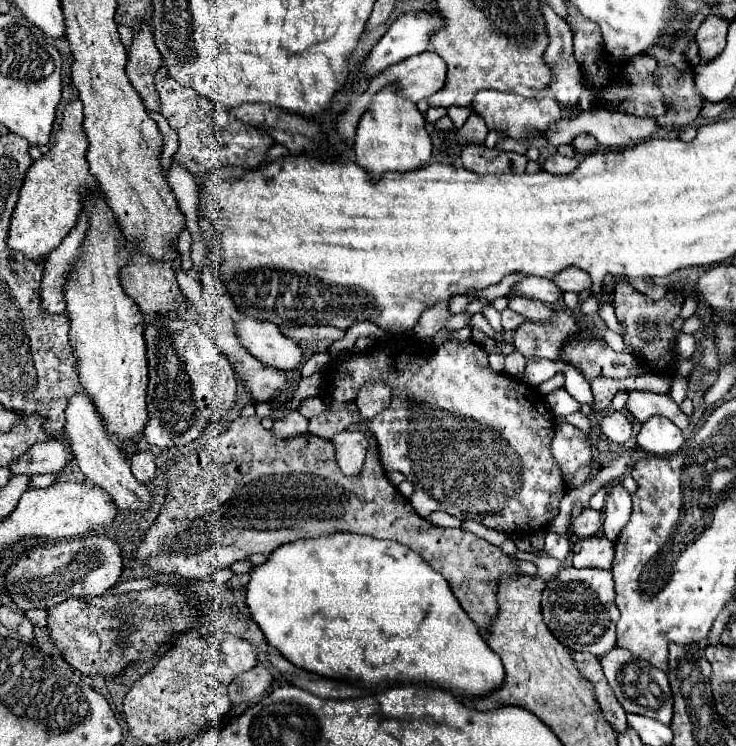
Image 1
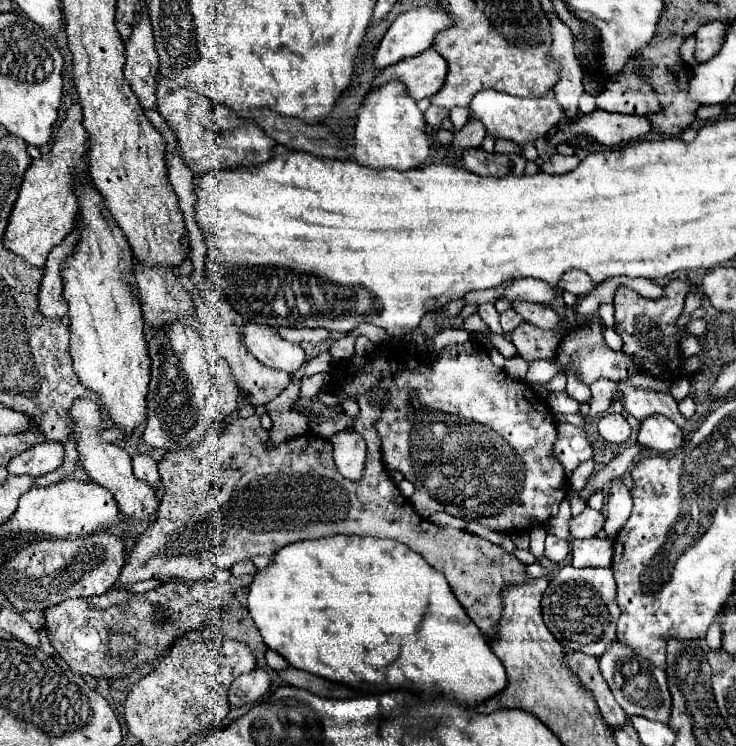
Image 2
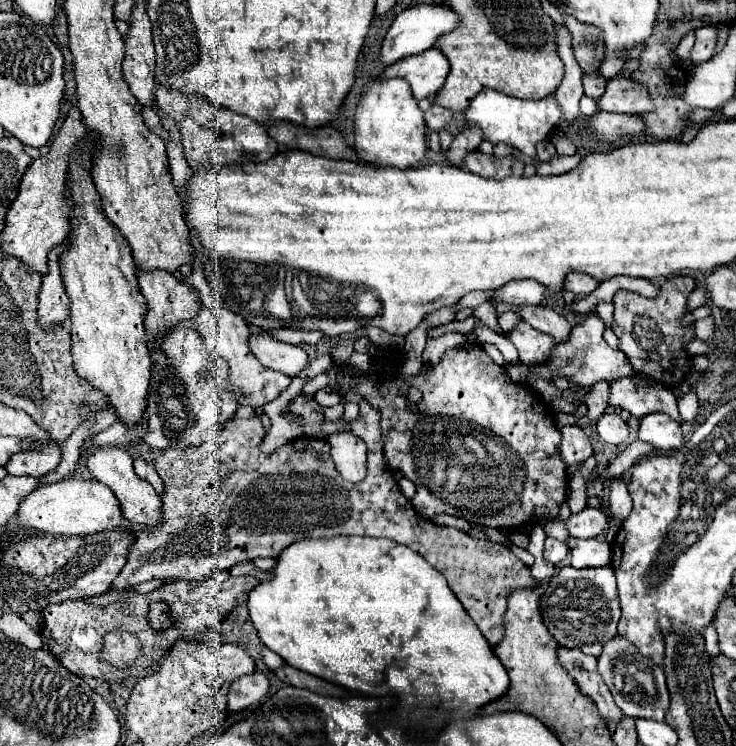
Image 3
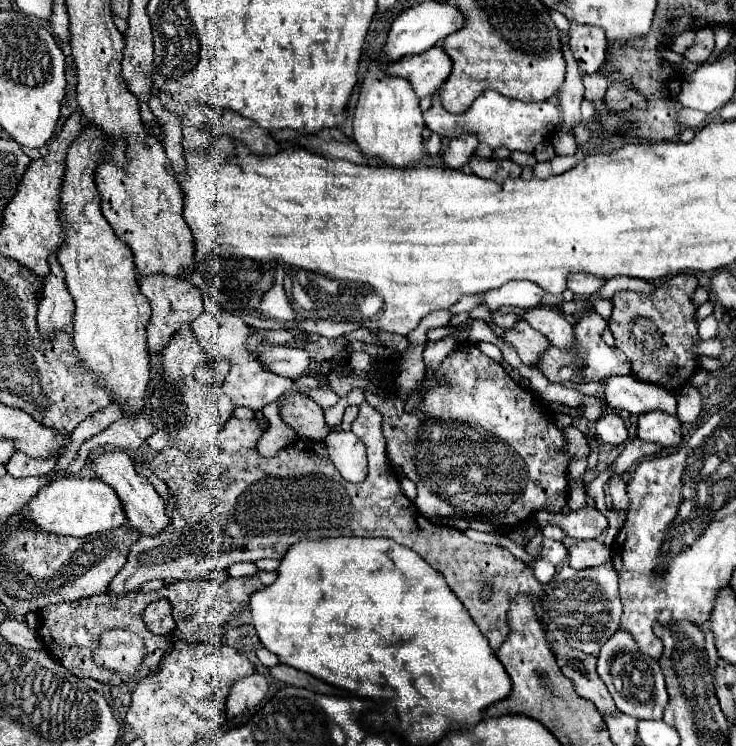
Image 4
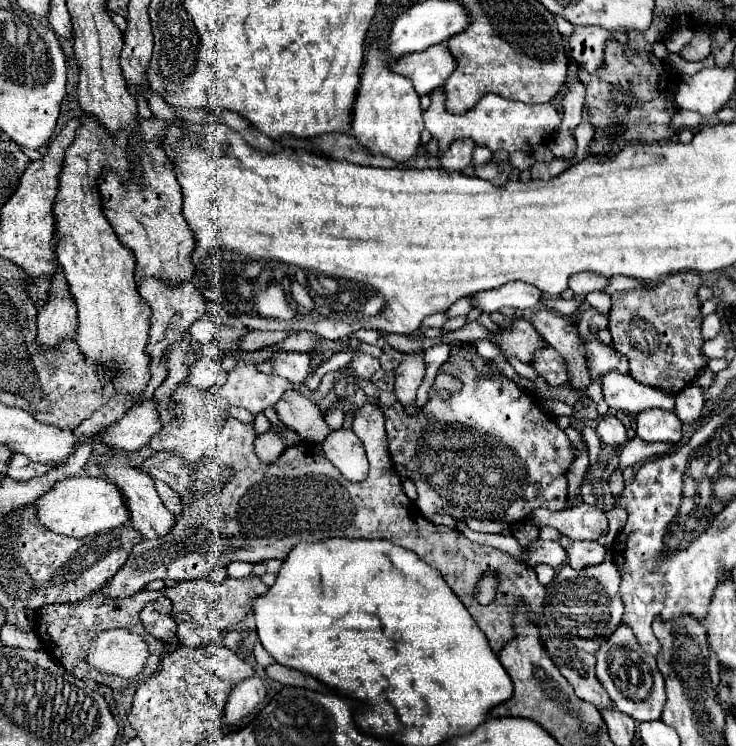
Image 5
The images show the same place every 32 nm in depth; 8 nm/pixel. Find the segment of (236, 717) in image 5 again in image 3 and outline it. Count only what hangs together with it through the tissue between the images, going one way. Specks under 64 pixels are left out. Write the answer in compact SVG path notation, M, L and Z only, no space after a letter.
M260 670L240 676L228 692L228 708L232 712L238 710L246 710L246 708L254 708L260 704L260 700L266 696L268 692L268 676Z

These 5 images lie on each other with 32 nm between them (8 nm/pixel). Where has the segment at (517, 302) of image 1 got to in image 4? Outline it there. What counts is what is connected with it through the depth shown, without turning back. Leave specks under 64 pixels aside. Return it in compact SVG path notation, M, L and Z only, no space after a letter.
M536 306L536 308L524 310L522 318L532 328L546 334L548 340L552 342L552 346L560 346L560 348L572 346L572 336L574 336L572 330L574 330L574 326L570 326L570 322L562 314L558 314L556 310L546 310L542 306Z

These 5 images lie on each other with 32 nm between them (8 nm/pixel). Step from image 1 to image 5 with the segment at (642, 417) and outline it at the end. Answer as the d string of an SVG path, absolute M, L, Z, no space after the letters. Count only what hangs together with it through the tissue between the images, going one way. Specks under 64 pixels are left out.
M610 372L600 382L604 390L604 400L614 410L638 414L642 410L662 408L674 412L674 396L670 392L640 384L630 374Z

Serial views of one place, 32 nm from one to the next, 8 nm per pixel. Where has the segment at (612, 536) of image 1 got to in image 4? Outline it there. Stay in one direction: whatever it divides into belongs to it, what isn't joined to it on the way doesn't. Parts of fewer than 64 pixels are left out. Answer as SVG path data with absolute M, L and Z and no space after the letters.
M618 474L610 476L608 490L610 490L610 500L612 500L612 510L628 512L628 492L626 492L626 484L624 484L622 476L618 476Z

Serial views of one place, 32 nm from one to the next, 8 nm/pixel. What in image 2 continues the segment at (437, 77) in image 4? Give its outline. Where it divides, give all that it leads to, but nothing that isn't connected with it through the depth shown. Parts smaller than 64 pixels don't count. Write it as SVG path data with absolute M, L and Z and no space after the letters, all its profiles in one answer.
M430 48L418 56L400 60L398 64L384 68L374 78L372 90L376 90L378 86L390 80L400 80L406 86L408 96L412 96L414 100L422 100L422 98L430 98L444 86L446 72L448 72L448 66L444 58Z

